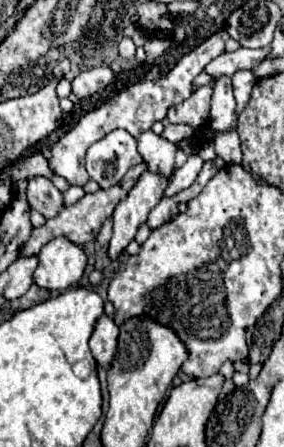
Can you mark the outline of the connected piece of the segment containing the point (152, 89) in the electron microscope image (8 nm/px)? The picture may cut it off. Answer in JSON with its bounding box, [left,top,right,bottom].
[49,30,227,186]

